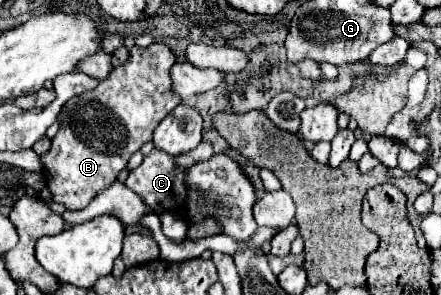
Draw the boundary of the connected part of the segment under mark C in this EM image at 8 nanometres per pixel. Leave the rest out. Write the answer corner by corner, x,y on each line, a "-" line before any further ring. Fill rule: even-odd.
202,141
200,147
196,147
196,151
188,151
180,157
172,157
160,149
152,149
150,155
144,157
142,165
134,171
130,171
128,179
126,179
126,187
136,191
144,203
148,203
148,207
154,211
154,213
162,213
162,211
184,211
186,207
186,187
184,187
184,175
188,171
188,167
192,167
192,163
198,163
198,161
204,161
204,159
210,159
212,157
212,147
210,143

